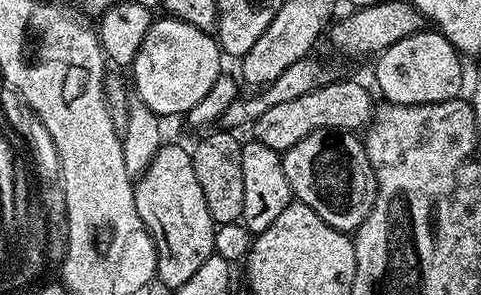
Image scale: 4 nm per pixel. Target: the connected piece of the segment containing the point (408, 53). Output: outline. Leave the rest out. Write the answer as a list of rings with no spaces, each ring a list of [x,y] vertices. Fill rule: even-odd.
[[[425,29],[402,41],[394,41],[394,45],[375,56],[376,87],[384,94],[389,103],[406,105],[430,105],[457,98],[461,94],[460,86],[464,83],[464,67],[462,56],[441,31]]]

